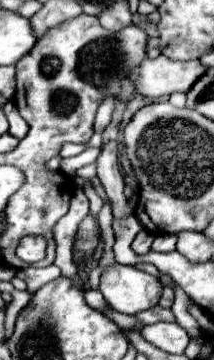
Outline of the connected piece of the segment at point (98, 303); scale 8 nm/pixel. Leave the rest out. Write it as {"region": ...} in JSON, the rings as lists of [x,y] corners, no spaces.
{"region":[[[88,289],[86,291],[86,303],[90,305],[90,307],[94,307],[96,311],[106,311],[106,309],[110,309],[108,307],[108,303],[106,303],[106,299],[102,297],[102,293],[100,291],[94,291],[94,289]]]}

